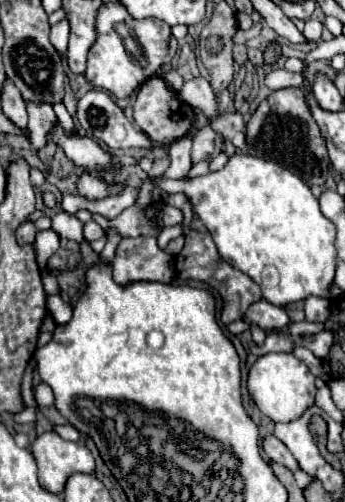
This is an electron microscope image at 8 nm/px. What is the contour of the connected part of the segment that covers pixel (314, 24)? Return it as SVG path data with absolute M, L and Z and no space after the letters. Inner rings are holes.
M309 19L305 21L305 29L303 29L303 35L307 37L307 41L315 41L319 43L321 41L321 31L323 31L323 25L315 19Z

